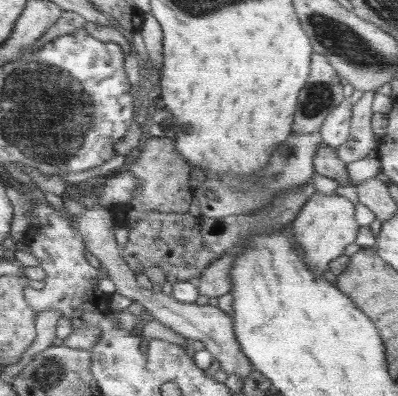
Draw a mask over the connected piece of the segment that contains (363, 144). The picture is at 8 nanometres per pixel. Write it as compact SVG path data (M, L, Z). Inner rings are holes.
M366 91L363 97L352 107L350 134L347 141L341 143L335 152L345 163L364 159L372 149L376 149L378 140L374 138L371 127L372 102L376 91Z

